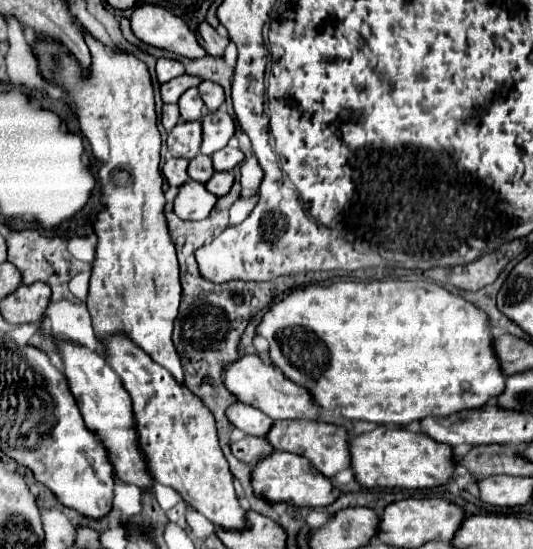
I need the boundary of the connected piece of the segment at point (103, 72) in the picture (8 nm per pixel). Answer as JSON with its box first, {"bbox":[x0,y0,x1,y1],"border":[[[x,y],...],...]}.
{"bbox":[33,35,183,383],"border":[[[89,35],[93,65],[89,67],[89,77],[81,77],[81,69],[77,69],[77,61],[73,61],[69,53],[61,53],[57,45],[37,45],[35,41],[33,47],[37,49],[37,53],[41,53],[41,73],[45,73],[45,77],[53,77],[53,81],[63,83],[63,87],[75,99],[81,131],[91,143],[93,157],[99,161],[103,209],[99,211],[95,223],[97,255],[91,271],[89,297],[87,297],[95,333],[99,339],[103,339],[115,331],[125,331],[133,339],[133,343],[139,345],[155,363],[161,363],[161,367],[165,367],[179,383],[183,383],[181,361],[171,341],[173,321],[177,317],[177,307],[181,299],[179,263],[163,215],[165,195],[161,189],[163,177],[159,173],[161,137],[157,131],[157,113],[155,113],[153,87],[151,87],[147,65],[137,57],[123,53],[119,49],[113,57],[107,55],[107,47]]]}

